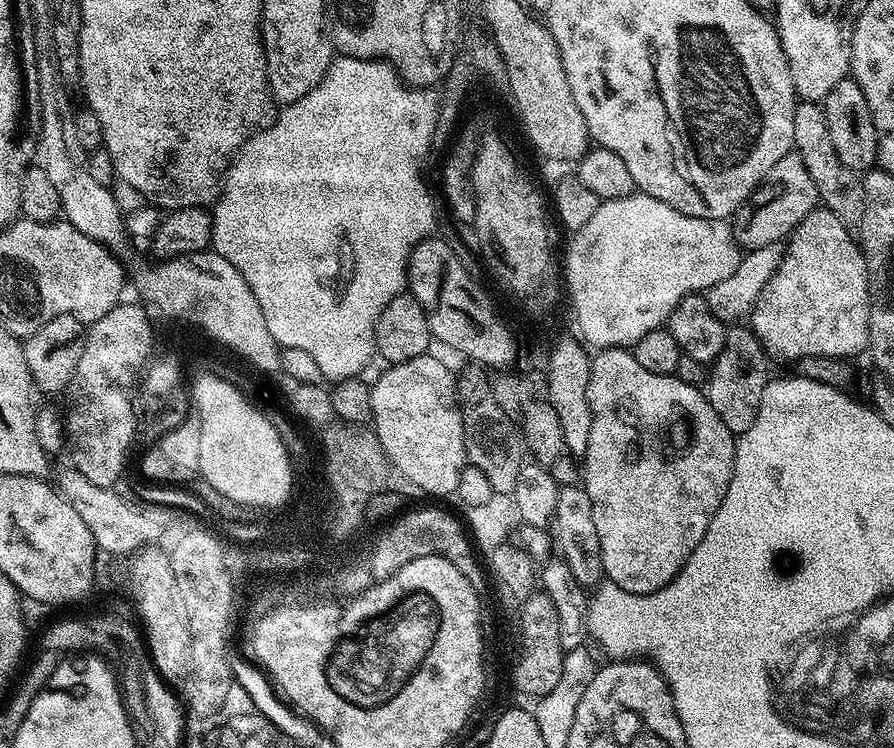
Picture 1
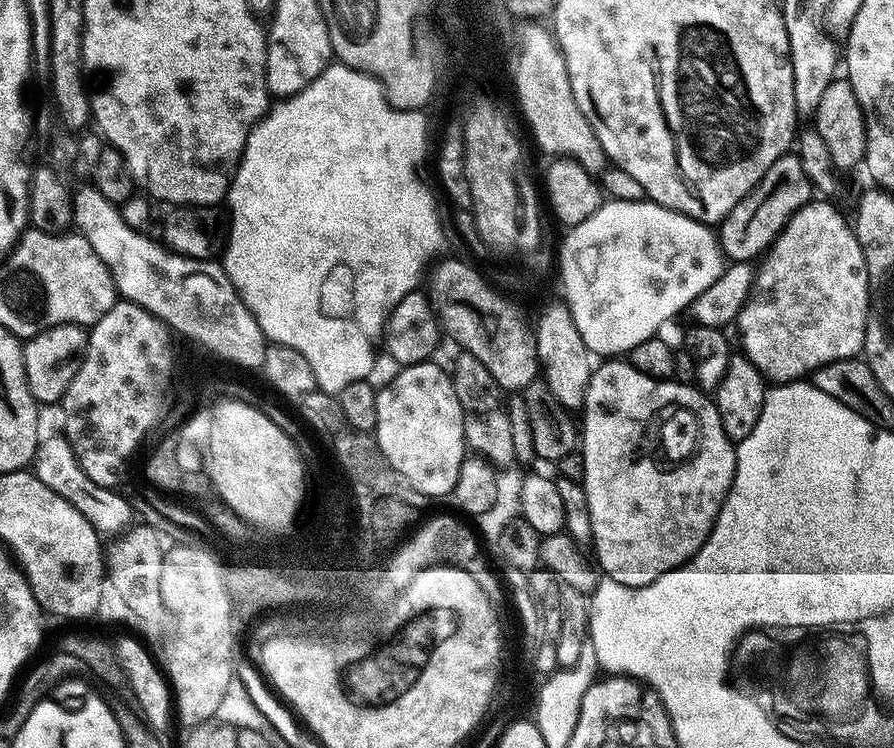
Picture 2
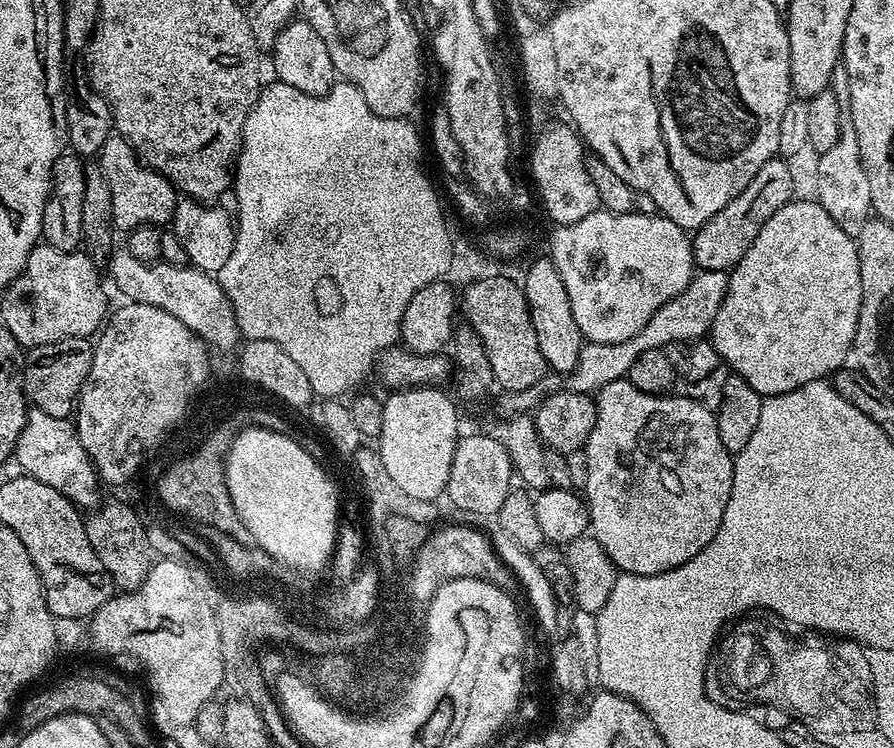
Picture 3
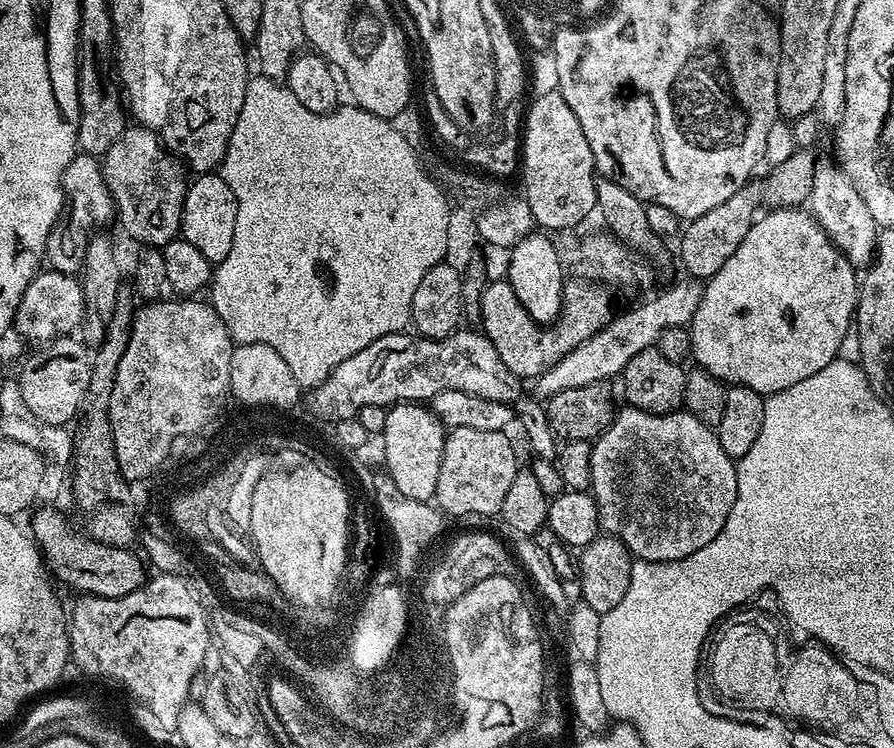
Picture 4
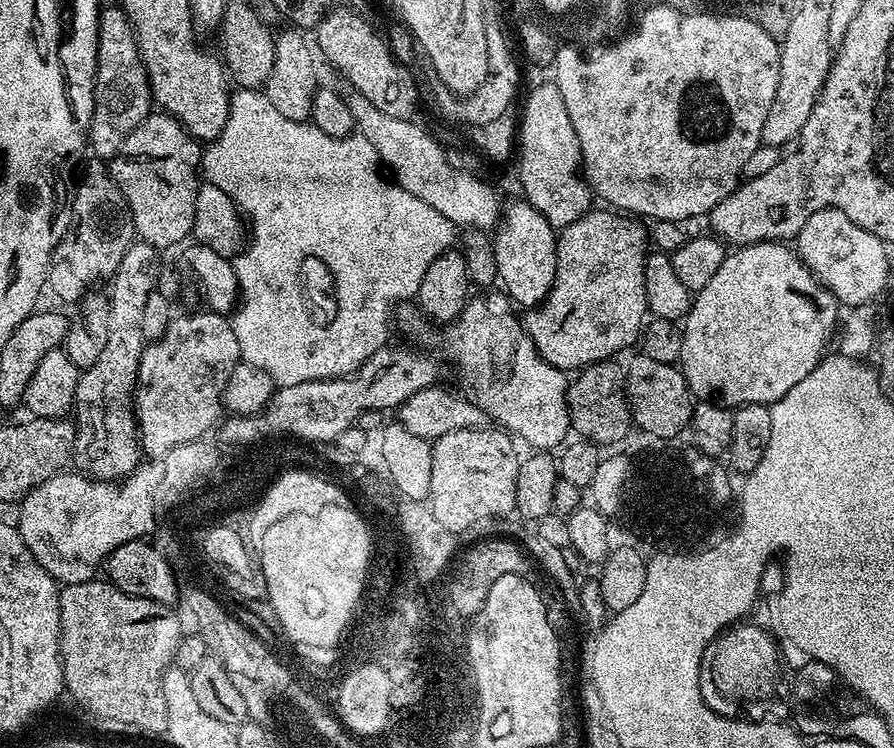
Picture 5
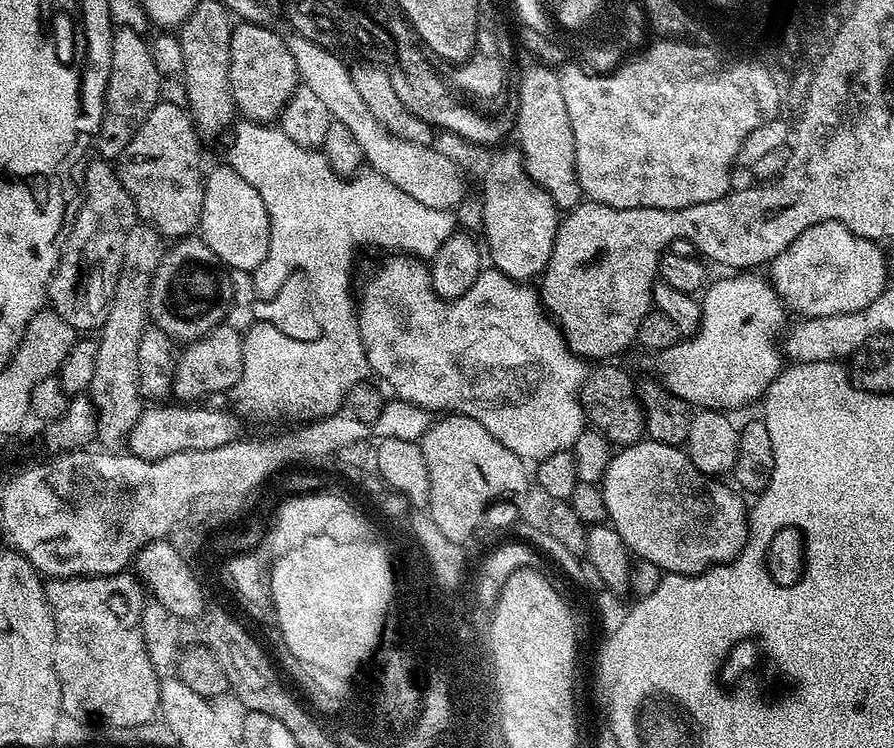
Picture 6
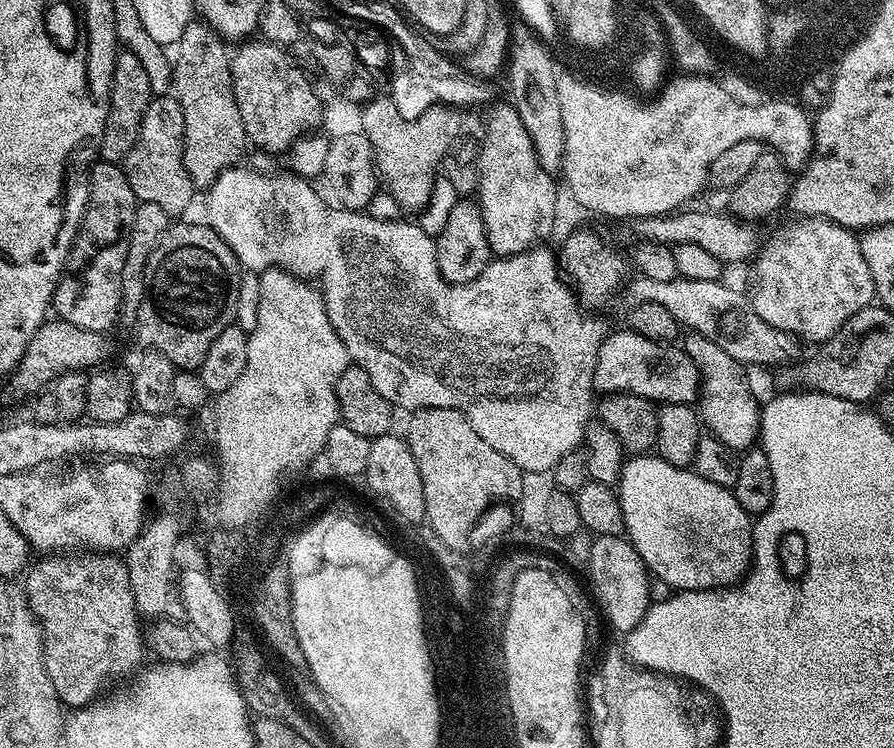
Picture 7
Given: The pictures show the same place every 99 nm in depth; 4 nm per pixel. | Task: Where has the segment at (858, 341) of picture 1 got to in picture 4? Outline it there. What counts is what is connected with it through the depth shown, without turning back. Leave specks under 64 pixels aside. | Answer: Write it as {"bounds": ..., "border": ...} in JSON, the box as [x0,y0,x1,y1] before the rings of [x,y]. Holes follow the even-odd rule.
{"bounds":[690,208,858,394],"border":[[[782,208],[770,210],[766,216],[761,215],[757,218],[750,226],[746,238],[742,238],[738,250],[734,250],[734,254],[730,254],[729,260],[723,264],[722,270],[718,270],[718,274],[714,274],[704,284],[702,302],[698,306],[698,310],[694,312],[694,318],[690,325],[692,334],[691,359],[693,361],[697,360],[695,363],[701,369],[725,385],[749,388],[761,394],[781,392],[790,386],[794,386],[794,382],[802,382],[802,378],[810,378],[810,374],[818,374],[818,370],[822,370],[822,366],[826,366],[830,361],[837,359],[841,355],[840,347],[843,346],[844,339],[847,336],[849,339],[850,329],[854,324],[858,299],[857,271],[837,249],[832,247],[832,243],[829,242],[816,220],[807,211],[800,211],[804,210]]]}

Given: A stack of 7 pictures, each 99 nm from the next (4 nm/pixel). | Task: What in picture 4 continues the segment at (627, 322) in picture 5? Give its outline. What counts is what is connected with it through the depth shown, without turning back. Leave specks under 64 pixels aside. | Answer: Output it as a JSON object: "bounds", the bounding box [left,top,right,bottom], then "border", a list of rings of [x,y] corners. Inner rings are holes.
{"bounds":[479,279,614,378],"border":[[[569,279],[564,285],[564,309],[560,311],[560,318],[551,326],[541,326],[535,324],[526,314],[526,310],[518,302],[518,298],[511,294],[506,294],[506,284],[504,280],[493,280],[484,285],[484,292],[480,296],[480,315],[479,323],[482,322],[482,331],[488,336],[490,342],[494,344],[494,349],[498,352],[498,357],[506,364],[506,368],[514,375],[521,378],[535,378],[544,371],[545,368],[554,366],[566,354],[580,344],[585,344],[590,337],[601,332],[614,319],[612,312],[612,300],[607,292],[599,288],[599,283],[590,282],[587,284],[584,280]]]}

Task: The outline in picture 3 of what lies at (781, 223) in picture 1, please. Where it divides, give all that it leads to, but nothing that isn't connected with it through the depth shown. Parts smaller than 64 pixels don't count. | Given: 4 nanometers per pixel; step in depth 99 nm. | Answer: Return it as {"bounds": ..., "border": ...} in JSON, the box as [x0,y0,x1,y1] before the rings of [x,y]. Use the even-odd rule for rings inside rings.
{"bounds":[691,158,793,272],"border":[[[784,158],[768,160],[762,170],[754,174],[750,186],[746,186],[746,190],[738,194],[738,198],[726,202],[726,206],[722,206],[722,210],[718,210],[714,218],[707,220],[701,228],[695,229],[691,242],[692,257],[696,259],[697,269],[706,272],[728,272],[736,267],[742,254],[750,250],[750,242],[758,238],[758,230],[762,230],[762,226],[770,222],[770,217],[778,214],[778,210],[782,210],[782,206],[786,206],[788,201],[793,199],[792,172],[788,169],[788,164],[789,161]]]}

